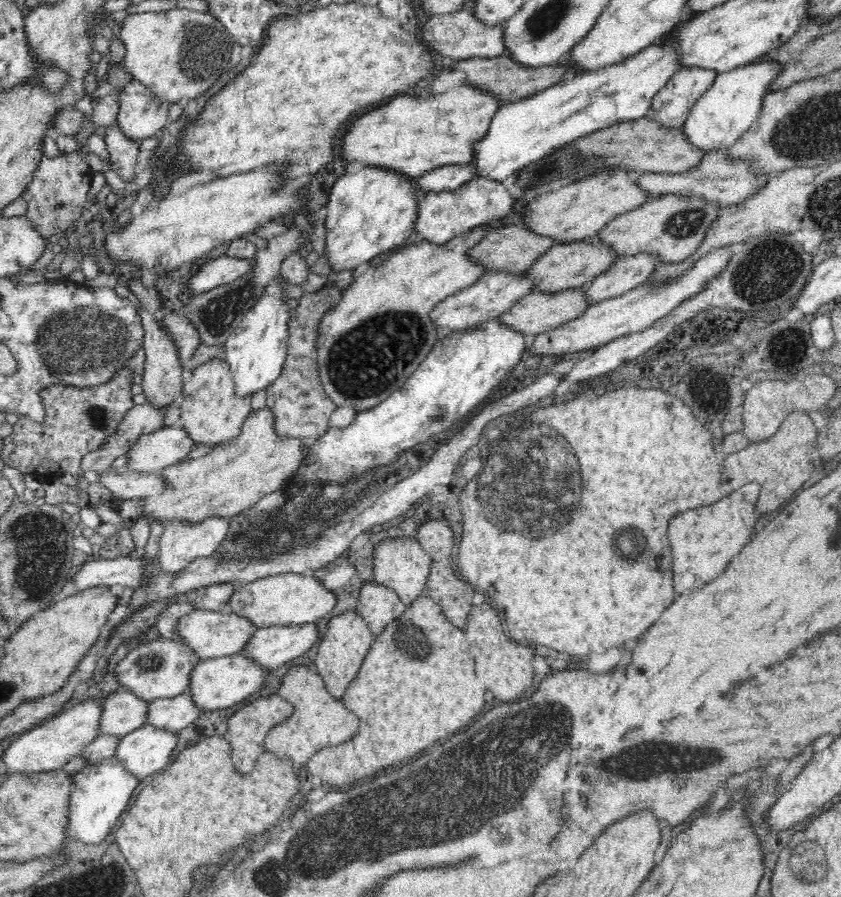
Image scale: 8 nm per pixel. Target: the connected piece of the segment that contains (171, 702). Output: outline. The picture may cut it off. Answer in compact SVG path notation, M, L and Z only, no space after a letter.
M179 694L167 699L156 699L147 706L147 723L168 732L180 731L202 714L189 695Z

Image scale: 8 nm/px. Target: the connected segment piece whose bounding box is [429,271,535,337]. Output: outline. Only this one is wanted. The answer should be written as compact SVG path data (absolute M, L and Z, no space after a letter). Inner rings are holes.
M486 272L469 288L458 292L439 302L429 314L429 320L438 330L439 336L474 328L478 324L496 319L506 312L516 301L528 296L535 290L528 278L521 278L521 274L514 272Z

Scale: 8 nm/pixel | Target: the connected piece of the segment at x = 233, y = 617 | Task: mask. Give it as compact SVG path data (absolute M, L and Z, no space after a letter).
M192 609L189 614L181 616L177 620L178 624L176 624L175 632L177 632L179 638L176 639L183 640L185 646L196 656L199 656L200 660L230 656L242 652L253 632L258 630L247 619L242 619L241 616L227 610L216 612Z

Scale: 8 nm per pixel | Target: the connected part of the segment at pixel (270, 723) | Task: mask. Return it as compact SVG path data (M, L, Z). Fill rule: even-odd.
M277 693L260 697L234 712L227 720L227 737L231 746L233 766L240 772L254 772L256 762L265 754L264 744L268 731L280 721L286 720L293 711L293 706Z

